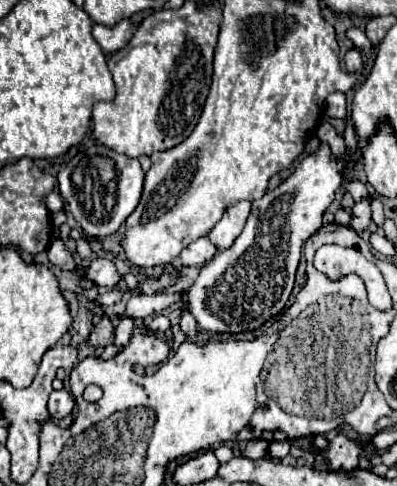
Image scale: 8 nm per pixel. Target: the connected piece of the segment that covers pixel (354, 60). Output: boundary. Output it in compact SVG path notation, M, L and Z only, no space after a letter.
M353 47L353 49L349 49L349 51L345 53L343 61L345 61L345 67L347 67L347 71L349 71L349 73L355 73L355 71L359 71L359 69L361 69L361 65L363 65L361 51L357 51L355 47Z

